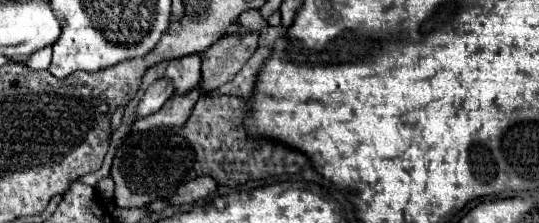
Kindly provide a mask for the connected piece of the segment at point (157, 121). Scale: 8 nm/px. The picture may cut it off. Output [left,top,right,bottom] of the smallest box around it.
[133,85,201,131]

